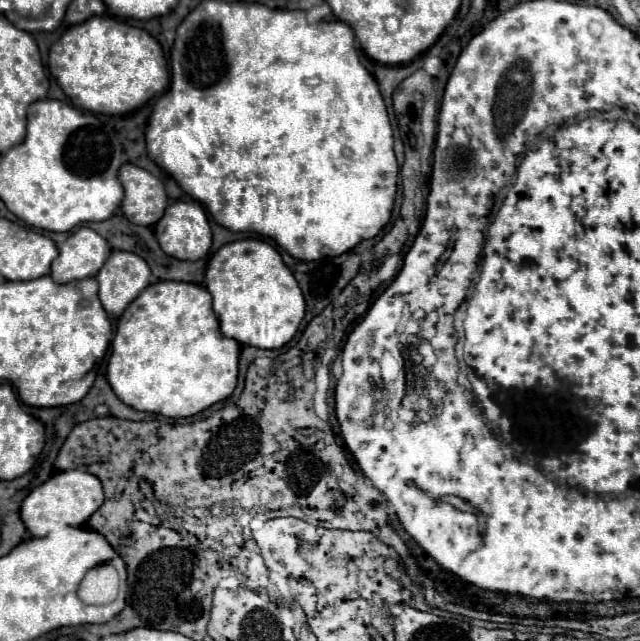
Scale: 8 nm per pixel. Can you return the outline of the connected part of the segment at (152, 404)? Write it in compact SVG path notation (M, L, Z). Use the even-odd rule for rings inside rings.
M159 281L149 285L121 315L111 357L107 363L107 381L113 393L137 411L159 413L165 417L191 417L227 399L237 387L237 361L241 345L219 331L219 321L211 307L211 295L205 287L183 281Z

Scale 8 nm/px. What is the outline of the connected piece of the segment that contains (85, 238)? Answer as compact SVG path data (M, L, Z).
M89 227L70 233L66 241L56 244L59 254L51 263L51 277L55 283L71 283L95 277L99 267L111 255L109 243Z

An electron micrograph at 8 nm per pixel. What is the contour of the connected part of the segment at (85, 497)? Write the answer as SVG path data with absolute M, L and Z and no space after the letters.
M59 471L53 477L49 477L45 483L35 487L21 505L21 521L27 527L31 537L43 537L49 535L55 523L81 527L89 521L89 517L103 505L103 489L101 481L87 473L87 471Z

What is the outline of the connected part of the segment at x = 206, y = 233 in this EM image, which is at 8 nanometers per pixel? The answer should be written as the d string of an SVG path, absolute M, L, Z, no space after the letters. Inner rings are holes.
M175 201L167 207L163 219L155 225L155 237L161 245L161 249L183 261L199 261L203 259L211 249L211 229L205 215L205 209L197 201Z

